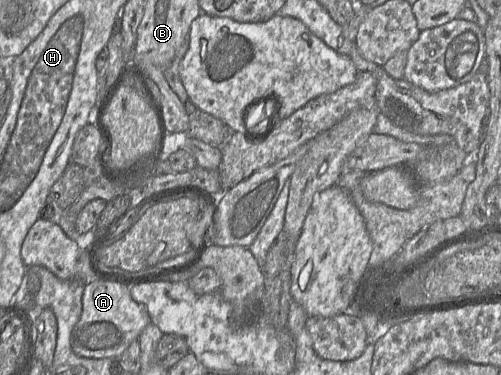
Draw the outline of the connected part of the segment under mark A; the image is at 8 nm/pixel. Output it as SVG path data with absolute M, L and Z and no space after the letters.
M101 276L84 286L82 312L71 333L72 350L80 357L118 359L151 323L148 312L131 297L128 286L104 279Z

